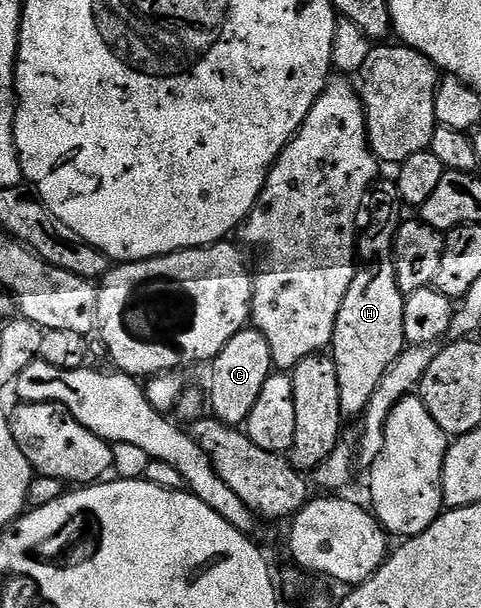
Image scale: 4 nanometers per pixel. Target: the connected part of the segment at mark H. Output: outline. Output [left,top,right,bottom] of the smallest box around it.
[329,181,408,420]

